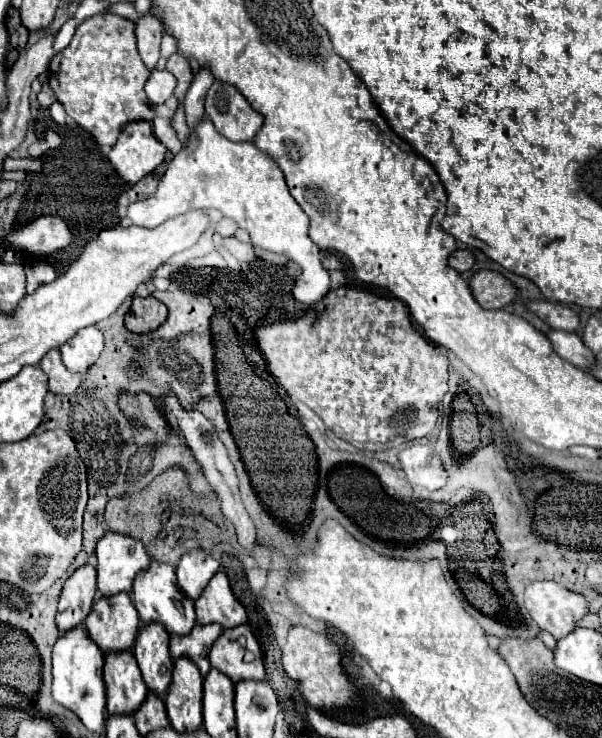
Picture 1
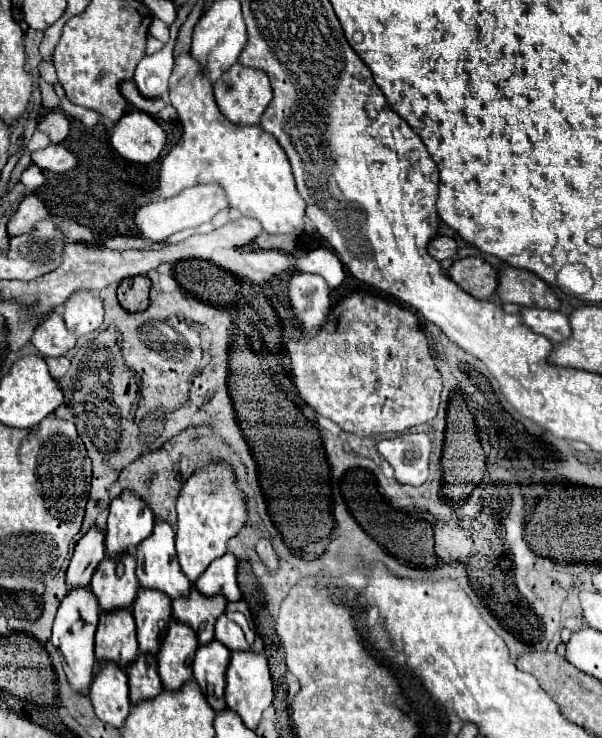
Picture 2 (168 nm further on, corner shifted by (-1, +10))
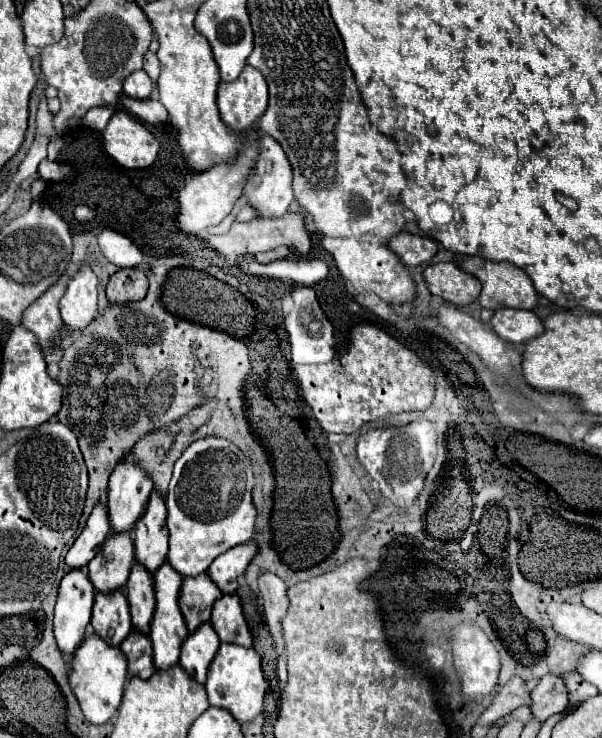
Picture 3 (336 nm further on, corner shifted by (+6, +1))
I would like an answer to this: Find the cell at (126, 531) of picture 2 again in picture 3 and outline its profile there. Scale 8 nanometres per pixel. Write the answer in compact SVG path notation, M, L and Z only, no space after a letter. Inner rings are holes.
M126 455L112 471L108 489L112 533L132 531L136 521L144 513L148 497L154 489L152 479L148 477L148 473L144 473L144 469L140 469L140 465L130 459L130 455Z

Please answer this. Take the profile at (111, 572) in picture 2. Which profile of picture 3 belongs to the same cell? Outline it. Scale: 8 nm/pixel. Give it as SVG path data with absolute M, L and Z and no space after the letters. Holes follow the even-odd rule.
M112 533L104 541L100 553L96 553L96 557L88 563L88 577L94 589L102 593L122 589L134 565L132 557L132 533Z

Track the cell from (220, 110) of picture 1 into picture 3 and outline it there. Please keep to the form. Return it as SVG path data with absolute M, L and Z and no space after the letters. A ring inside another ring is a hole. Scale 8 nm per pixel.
M246 65L232 83L220 83L218 109L222 121L236 133L260 121L268 107L268 85L258 69Z

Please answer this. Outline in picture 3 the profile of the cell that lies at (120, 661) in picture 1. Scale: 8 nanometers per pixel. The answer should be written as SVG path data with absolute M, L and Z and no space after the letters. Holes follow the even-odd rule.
M96 593L92 607L92 627L106 643L120 645L132 631L128 599L120 593Z

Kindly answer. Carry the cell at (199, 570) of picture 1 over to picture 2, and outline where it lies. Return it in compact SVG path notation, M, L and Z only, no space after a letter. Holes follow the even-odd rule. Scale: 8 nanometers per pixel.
M215 464L197 470L185 484L177 500L177 560L183 574L195 582L207 566L227 552L225 544L245 524L243 494L233 484L233 474L225 464Z

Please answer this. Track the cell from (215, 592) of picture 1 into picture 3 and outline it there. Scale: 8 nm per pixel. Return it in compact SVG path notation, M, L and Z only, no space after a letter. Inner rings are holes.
M248 541L244 545L236 545L228 549L228 553L222 553L214 563L212 569L208 569L208 575L218 585L222 593L234 593L238 587L238 577L246 573L250 561L256 557L258 545L256 541Z

